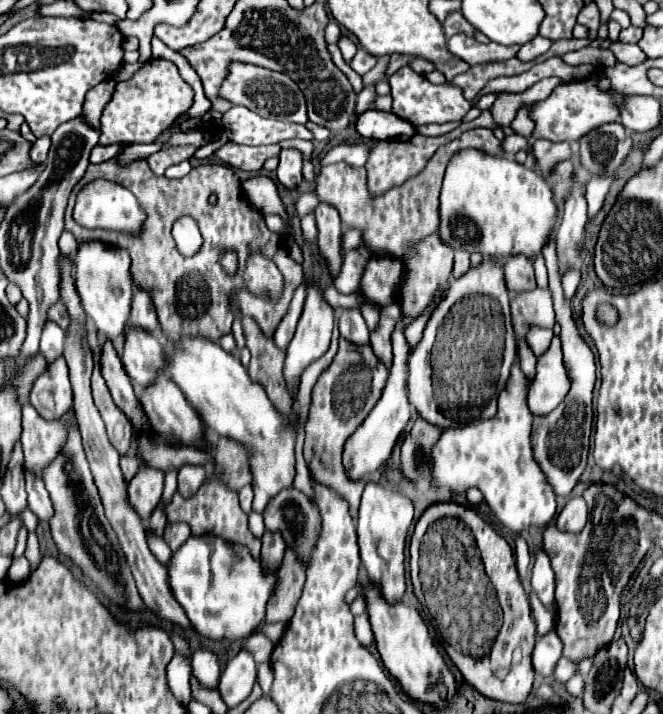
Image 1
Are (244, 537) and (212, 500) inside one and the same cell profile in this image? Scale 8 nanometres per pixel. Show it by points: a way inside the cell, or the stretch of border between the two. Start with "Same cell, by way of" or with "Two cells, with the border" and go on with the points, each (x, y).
Same cell, by way of (230, 518)

